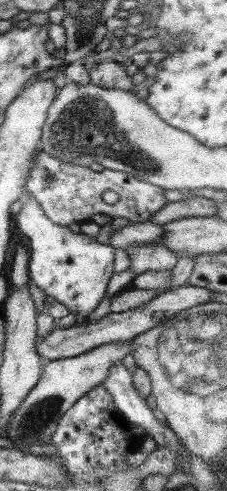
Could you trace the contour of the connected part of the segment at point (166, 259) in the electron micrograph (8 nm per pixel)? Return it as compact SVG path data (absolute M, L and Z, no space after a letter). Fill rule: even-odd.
M134 243L125 248L130 262L129 268L135 275L142 272L171 271L176 265L177 256L174 251L162 245Z

